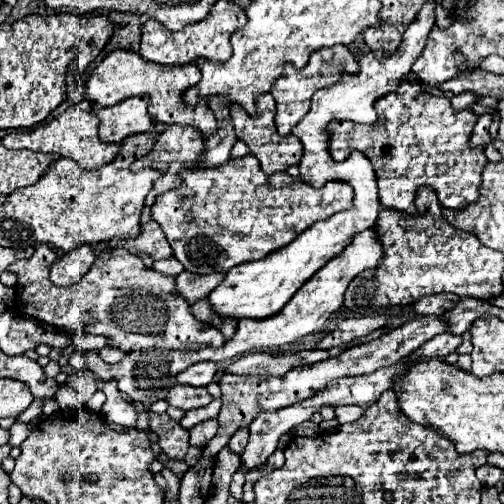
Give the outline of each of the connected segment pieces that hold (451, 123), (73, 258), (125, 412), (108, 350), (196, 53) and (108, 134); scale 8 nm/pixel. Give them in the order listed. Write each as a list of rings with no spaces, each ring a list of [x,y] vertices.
[[[408,74],[396,92],[380,98],[376,102],[378,108],[378,122],[372,126],[364,124],[352,124],[352,122],[332,122],[330,124],[330,154],[338,162],[342,162],[352,150],[360,150],[374,166],[376,178],[378,178],[378,188],[380,188],[380,202],[384,208],[392,210],[402,210],[408,214],[418,214],[418,208],[414,204],[416,198],[416,188],[422,184],[428,184],[430,188],[436,190],[438,200],[444,208],[452,210],[462,210],[468,204],[472,204],[480,194],[478,186],[482,182],[482,170],[486,166],[486,156],[484,150],[470,148],[468,146],[468,136],[472,134],[472,128],[478,120],[470,110],[460,110],[456,112],[450,106],[450,100],[446,96],[432,96],[422,92],[422,84],[414,74]]]
[[[82,244],[80,248],[76,248],[74,252],[68,252],[64,254],[50,270],[50,280],[56,284],[56,286],[72,286],[76,282],[80,282],[92,262],[94,262],[94,248],[90,244]]]
[[[102,388],[102,392],[106,394],[106,404],[102,408],[102,414],[110,420],[110,422],[118,422],[124,426],[136,426],[136,410],[126,404],[120,396],[120,392],[116,392],[116,388]]]
[[[112,346],[102,348],[98,354],[100,354],[100,358],[102,358],[106,364],[114,364],[114,362],[120,362],[120,360],[124,358],[124,352],[120,352],[120,350],[112,348]]]
[[[232,2],[232,6],[228,4],[216,4],[210,12],[214,12],[212,16],[206,16],[204,20],[196,22],[196,24],[190,24],[186,26],[184,30],[180,32],[168,32],[160,22],[156,20],[148,20],[144,26],[142,26],[142,36],[140,36],[140,56],[150,60],[150,62],[156,62],[156,64],[190,64],[192,60],[196,58],[206,58],[206,60],[228,60],[232,56],[232,46],[230,46],[230,36],[236,28],[244,26],[246,24],[246,14],[244,10]]]
[[[134,96],[116,106],[100,108],[100,140],[120,144],[126,136],[154,130],[152,116],[148,114],[148,96]]]

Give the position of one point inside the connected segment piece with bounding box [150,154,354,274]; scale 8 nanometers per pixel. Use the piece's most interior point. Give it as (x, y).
(217, 218)

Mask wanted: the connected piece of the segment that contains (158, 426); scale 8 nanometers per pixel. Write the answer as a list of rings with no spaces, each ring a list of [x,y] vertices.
[[[150,414],[150,430],[158,436],[158,444],[162,452],[170,460],[182,460],[188,450],[188,430],[184,430],[178,422],[174,422],[168,414]]]

